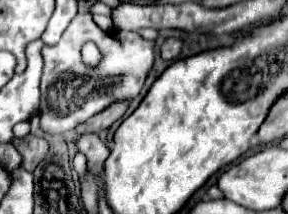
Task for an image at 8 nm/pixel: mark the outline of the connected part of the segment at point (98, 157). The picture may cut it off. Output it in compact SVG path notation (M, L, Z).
M87 132L87 134L81 134L75 142L75 146L87 156L87 164L93 164L93 168L97 168L101 172L103 168L103 162L107 160L109 156L109 148L99 140L99 136Z

